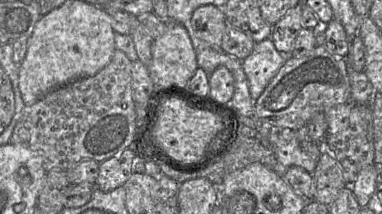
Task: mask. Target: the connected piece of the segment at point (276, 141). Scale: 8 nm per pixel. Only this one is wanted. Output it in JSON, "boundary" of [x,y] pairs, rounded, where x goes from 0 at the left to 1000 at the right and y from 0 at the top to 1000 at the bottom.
{"boundary":[[[683,579],[678,617],[709,678],[728,780],[751,790],[762,776],[783,776],[819,813],[830,748],[783,687],[788,659],[730,645],[728,612],[702,612],[707,598],[720,593],[707,579]]]}

